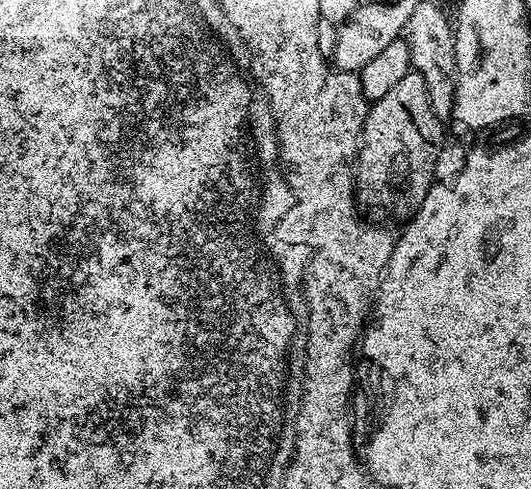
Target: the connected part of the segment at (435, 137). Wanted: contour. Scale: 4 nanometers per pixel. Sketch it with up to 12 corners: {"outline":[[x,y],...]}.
{"outline":[[413,69],[369,104],[368,206],[401,221],[436,182],[443,120]]}

